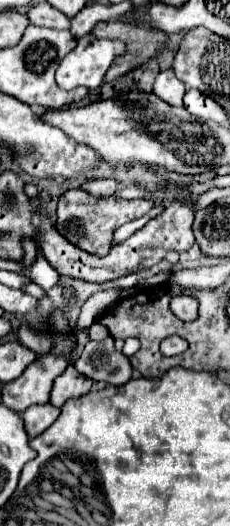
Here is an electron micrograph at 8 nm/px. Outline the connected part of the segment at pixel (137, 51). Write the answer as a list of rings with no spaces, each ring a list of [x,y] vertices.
[[[100,22],[94,28],[94,34],[98,38],[120,38],[128,46],[124,58],[120,58],[120,62],[114,62],[114,66],[104,76],[104,82],[122,78],[126,72],[156,58],[168,46],[168,34],[148,30],[144,26],[132,26],[128,22]]]

